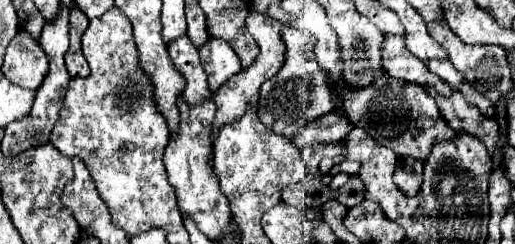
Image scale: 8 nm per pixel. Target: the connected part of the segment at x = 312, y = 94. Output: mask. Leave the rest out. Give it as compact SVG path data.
M283 26L281 38L287 46L285 62L281 70L261 86L257 114L261 122L269 126L275 134L289 136L289 134L295 134L299 126L305 126L309 118L331 112L333 98L329 94L329 80L325 78L325 72L317 66L317 60L313 54L315 38L309 32L303 32L295 26Z

